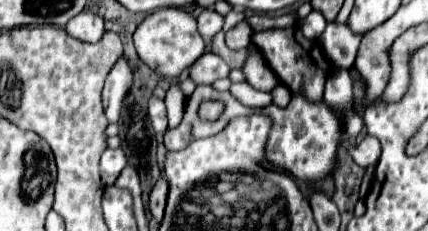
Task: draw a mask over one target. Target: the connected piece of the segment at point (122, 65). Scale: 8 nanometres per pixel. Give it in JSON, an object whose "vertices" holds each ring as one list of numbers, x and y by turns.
{"vertices":[[121,55,115,67,109,71,105,89,103,89,103,103,105,103,105,115,109,123,119,121,119,113,123,109,125,97,129,95,133,87,133,67,129,65,127,57]]}

